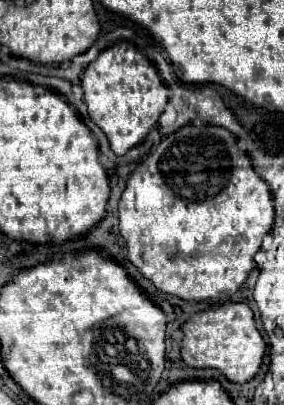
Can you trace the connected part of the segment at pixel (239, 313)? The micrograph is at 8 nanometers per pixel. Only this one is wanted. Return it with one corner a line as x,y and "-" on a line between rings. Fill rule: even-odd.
226,303
220,307
210,307
194,313
182,325
182,347
180,355
190,367
214,367
220,369
230,381
246,383
250,381
262,363
266,343
256,329
254,313
246,303

